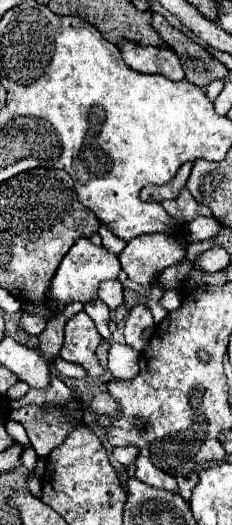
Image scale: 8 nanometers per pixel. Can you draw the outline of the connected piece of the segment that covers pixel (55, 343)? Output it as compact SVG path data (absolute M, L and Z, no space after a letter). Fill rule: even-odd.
M72 303L68 307L64 307L54 319L48 321L46 331L42 335L38 335L38 349L42 351L42 355L46 359L54 359L60 353L62 341L64 341L64 325L68 319L72 319L76 313L82 311L82 303Z

